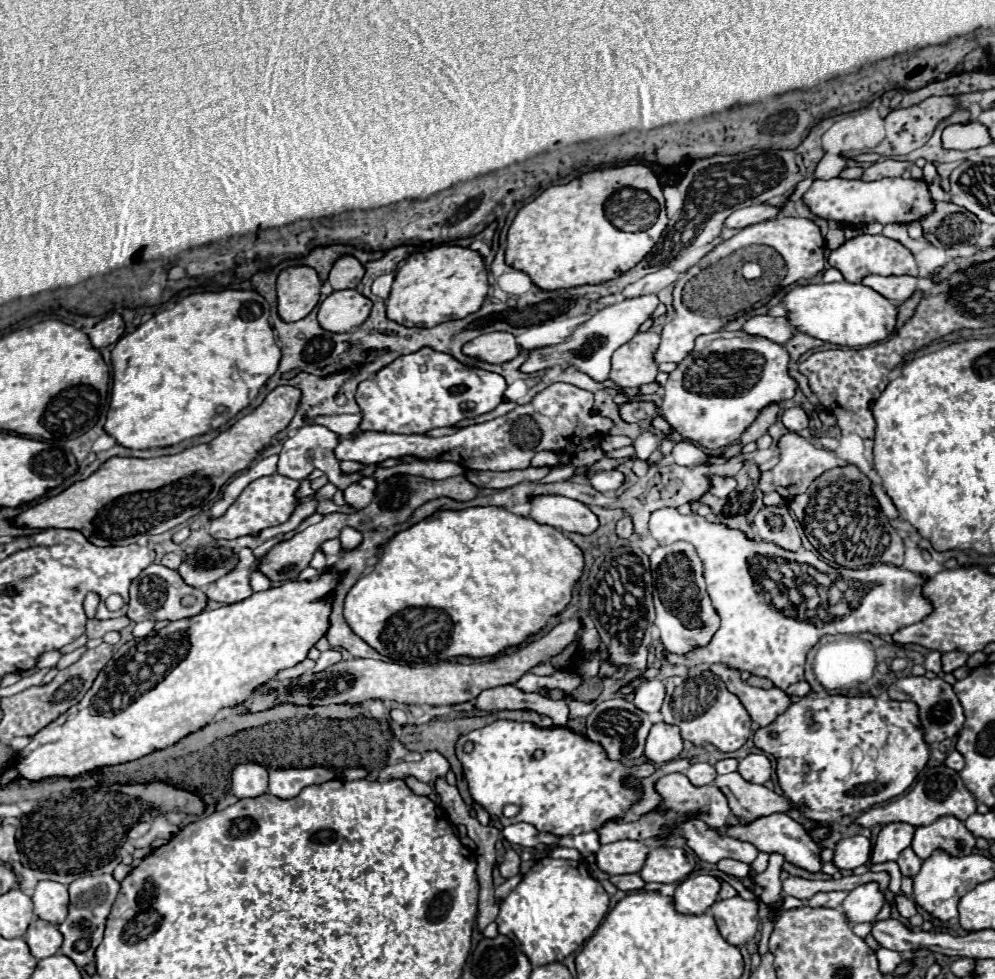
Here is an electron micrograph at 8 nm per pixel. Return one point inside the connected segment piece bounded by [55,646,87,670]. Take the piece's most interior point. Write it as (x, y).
(67, 659)

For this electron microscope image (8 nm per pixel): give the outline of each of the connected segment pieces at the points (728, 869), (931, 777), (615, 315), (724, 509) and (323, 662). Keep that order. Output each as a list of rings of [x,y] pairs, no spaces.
[[[723,859],[721,861],[721,871],[727,873],[727,875],[733,875],[737,879],[743,879],[749,875],[751,867],[747,863],[741,863],[741,861],[729,861],[729,859]]]
[[[937,765],[937,767],[929,767],[929,769],[921,771],[915,785],[907,793],[895,797],[887,805],[873,807],[871,811],[859,815],[857,823],[863,827],[873,827],[873,825],[887,825],[893,821],[903,821],[903,823],[909,823],[913,827],[921,827],[921,825],[931,825],[933,821],[937,821],[943,815],[953,815],[953,817],[963,821],[971,813],[975,813],[975,805],[977,805],[975,797],[967,791],[959,773],[945,767],[945,765]]]
[[[643,295],[637,299],[625,299],[621,303],[603,307],[595,315],[591,315],[585,323],[581,323],[565,341],[557,345],[547,345],[541,349],[533,349],[527,353],[527,359],[519,367],[521,373],[535,373],[543,369],[553,369],[553,367],[571,367],[577,369],[585,375],[589,375],[593,381],[603,383],[609,375],[611,369],[611,355],[615,349],[619,349],[623,343],[627,343],[641,327],[641,323],[651,317],[655,307],[659,305],[657,295]]]
[[[749,473],[749,483],[741,483],[741,487],[737,487],[733,491],[733,497],[725,497],[719,499],[711,493],[703,495],[703,503],[707,503],[715,515],[721,519],[721,523],[725,523],[727,527],[735,527],[747,533],[749,539],[753,539],[753,531],[751,531],[751,523],[755,513],[763,507],[763,491],[757,487],[759,475],[757,473]]]
[[[329,649],[329,651],[323,651],[323,653],[321,653],[321,657],[317,659],[317,663],[315,663],[315,669],[313,669],[313,671],[323,671],[323,669],[331,667],[333,663],[337,663],[339,659],[341,659],[339,651],[333,651],[333,649]]]

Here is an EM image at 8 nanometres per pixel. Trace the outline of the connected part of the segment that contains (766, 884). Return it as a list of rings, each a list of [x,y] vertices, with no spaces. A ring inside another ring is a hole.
[[[773,853],[769,857],[769,867],[761,873],[761,875],[753,875],[751,881],[759,887],[763,887],[763,893],[761,893],[761,901],[763,903],[777,903],[783,895],[783,889],[781,889],[781,881],[779,881],[779,873],[781,873],[781,865],[783,865],[783,857]]]

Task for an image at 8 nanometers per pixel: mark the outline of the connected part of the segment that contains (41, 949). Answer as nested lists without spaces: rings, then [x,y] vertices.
[[[35,919],[25,933],[25,941],[35,959],[45,959],[59,951],[61,943],[63,943],[63,935],[59,933],[59,929],[55,925],[51,925],[43,919]]]

